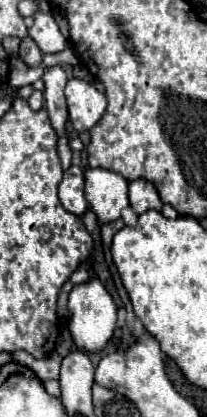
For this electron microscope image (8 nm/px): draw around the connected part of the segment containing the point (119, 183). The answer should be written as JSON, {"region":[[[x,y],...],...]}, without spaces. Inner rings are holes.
{"region":[[[104,168],[88,170],[84,180],[86,200],[90,202],[98,220],[100,222],[118,220],[120,212],[128,206],[128,182],[120,174]]]}

